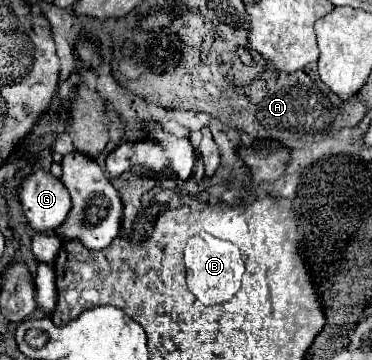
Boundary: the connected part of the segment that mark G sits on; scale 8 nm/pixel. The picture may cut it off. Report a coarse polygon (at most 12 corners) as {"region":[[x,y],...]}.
{"region":[[39,170],[19,200],[35,232],[55,232],[71,212],[61,180]]}

